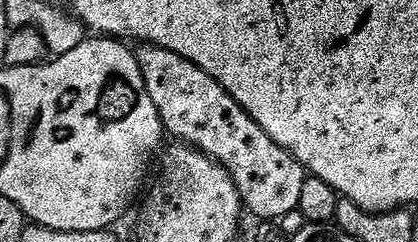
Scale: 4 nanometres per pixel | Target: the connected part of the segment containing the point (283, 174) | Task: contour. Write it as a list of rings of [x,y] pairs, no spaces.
[[[143,44],[138,49],[141,74],[149,90],[149,98],[163,119],[163,127],[175,135],[176,141],[200,148],[207,156],[227,170],[237,186],[243,207],[263,222],[277,222],[289,210],[299,207],[301,186],[305,186],[309,173],[289,150],[277,146],[249,114],[228,92],[220,86],[205,70],[193,62],[173,54],[173,50],[158,48],[155,44]]]

